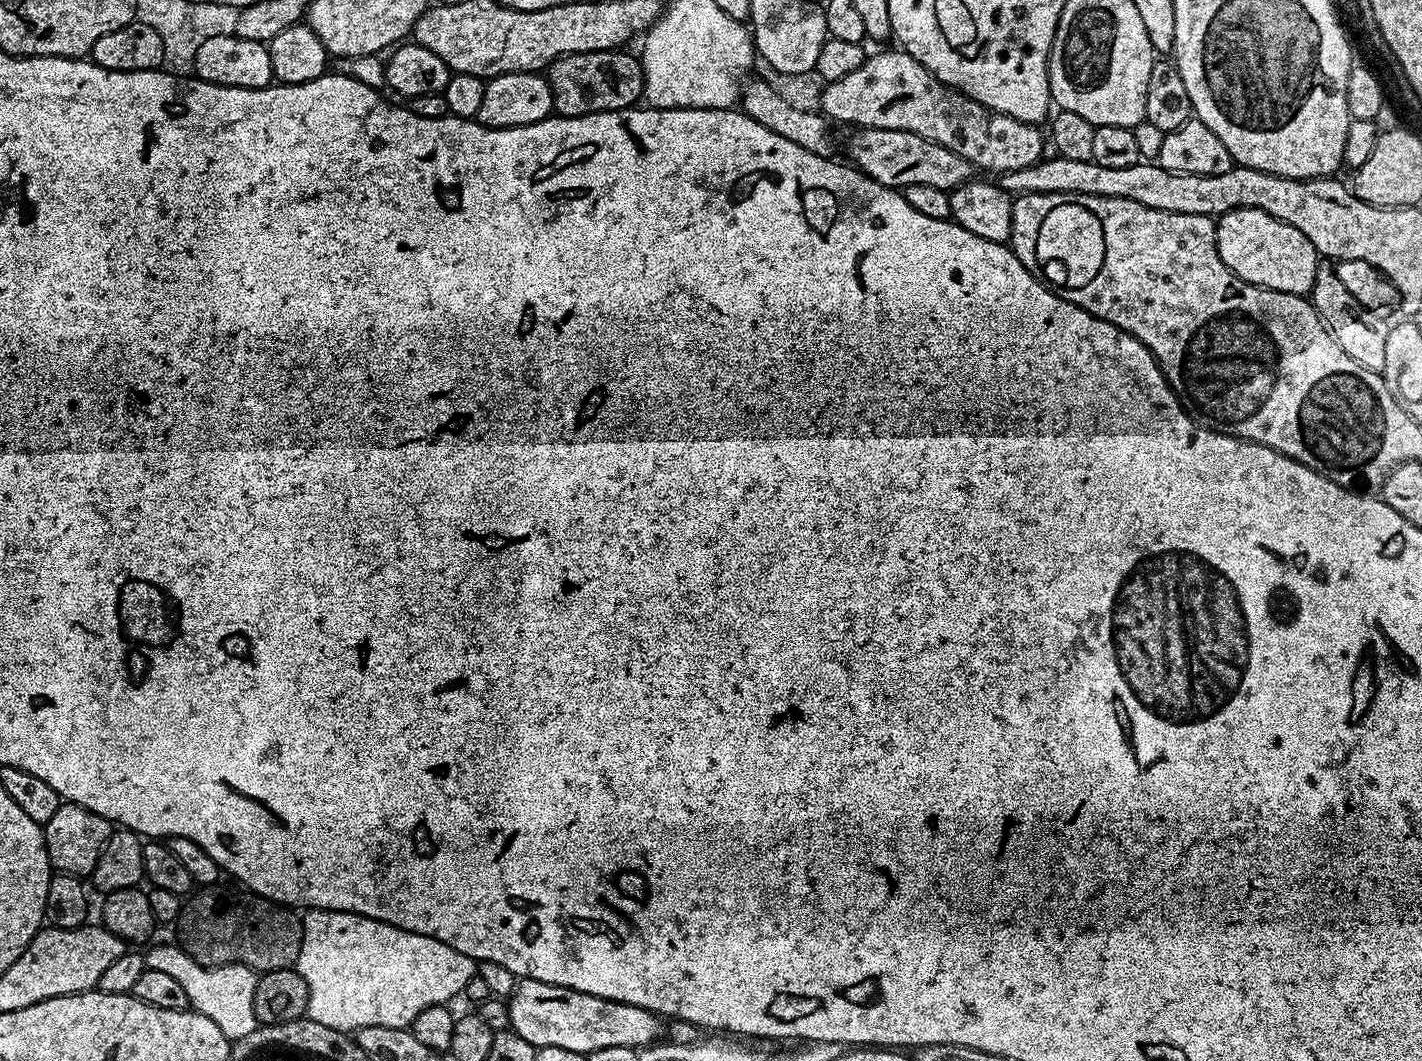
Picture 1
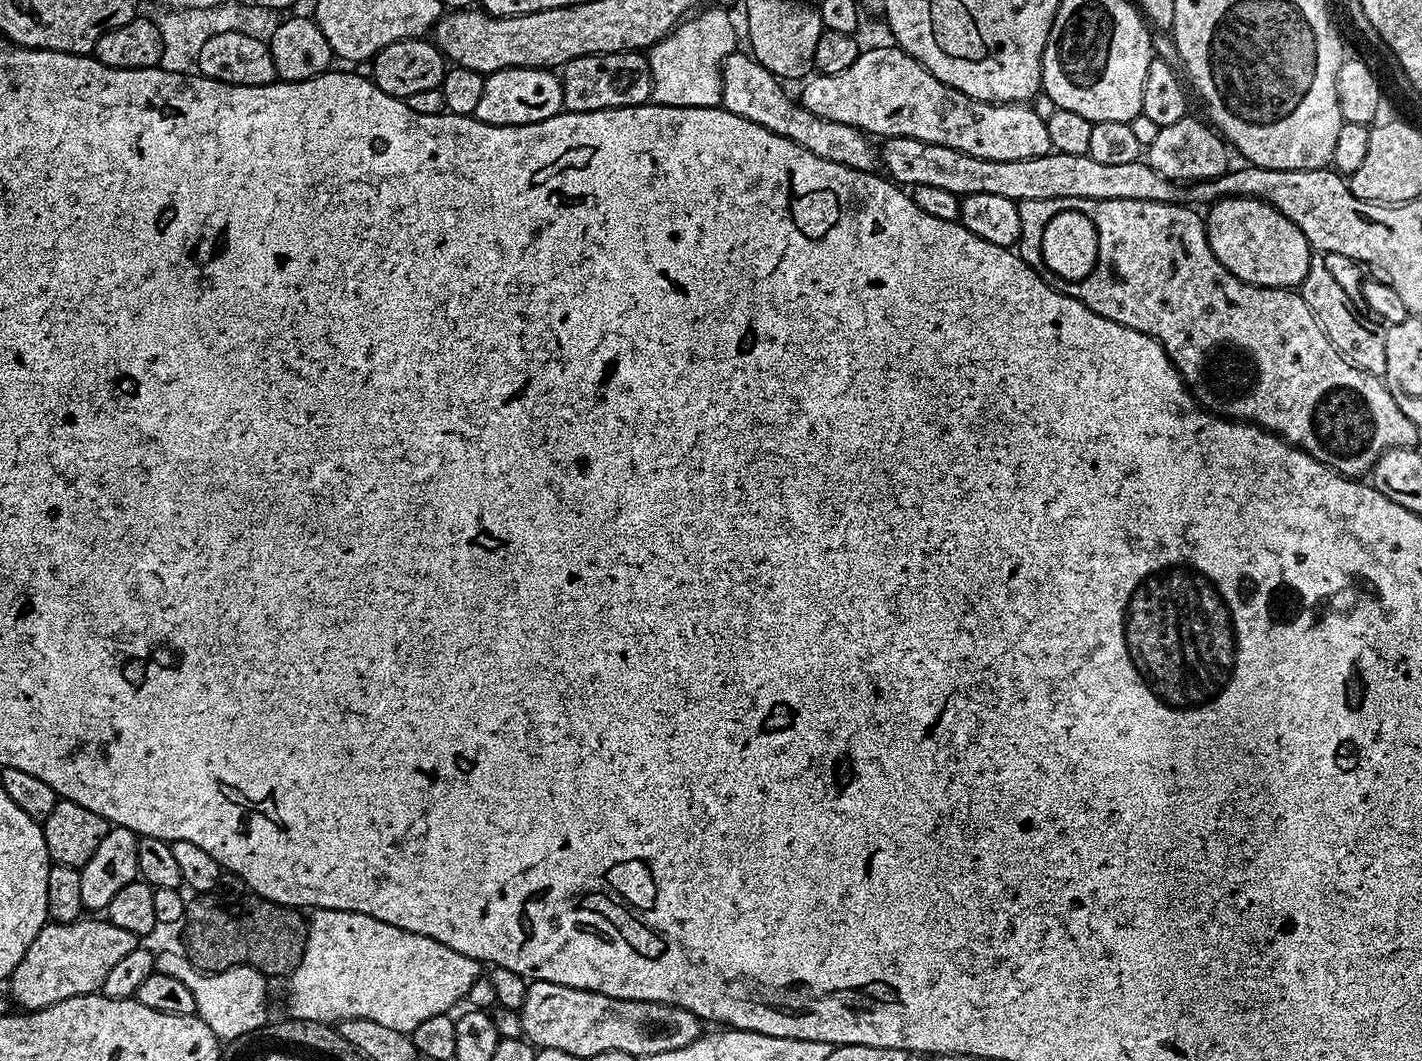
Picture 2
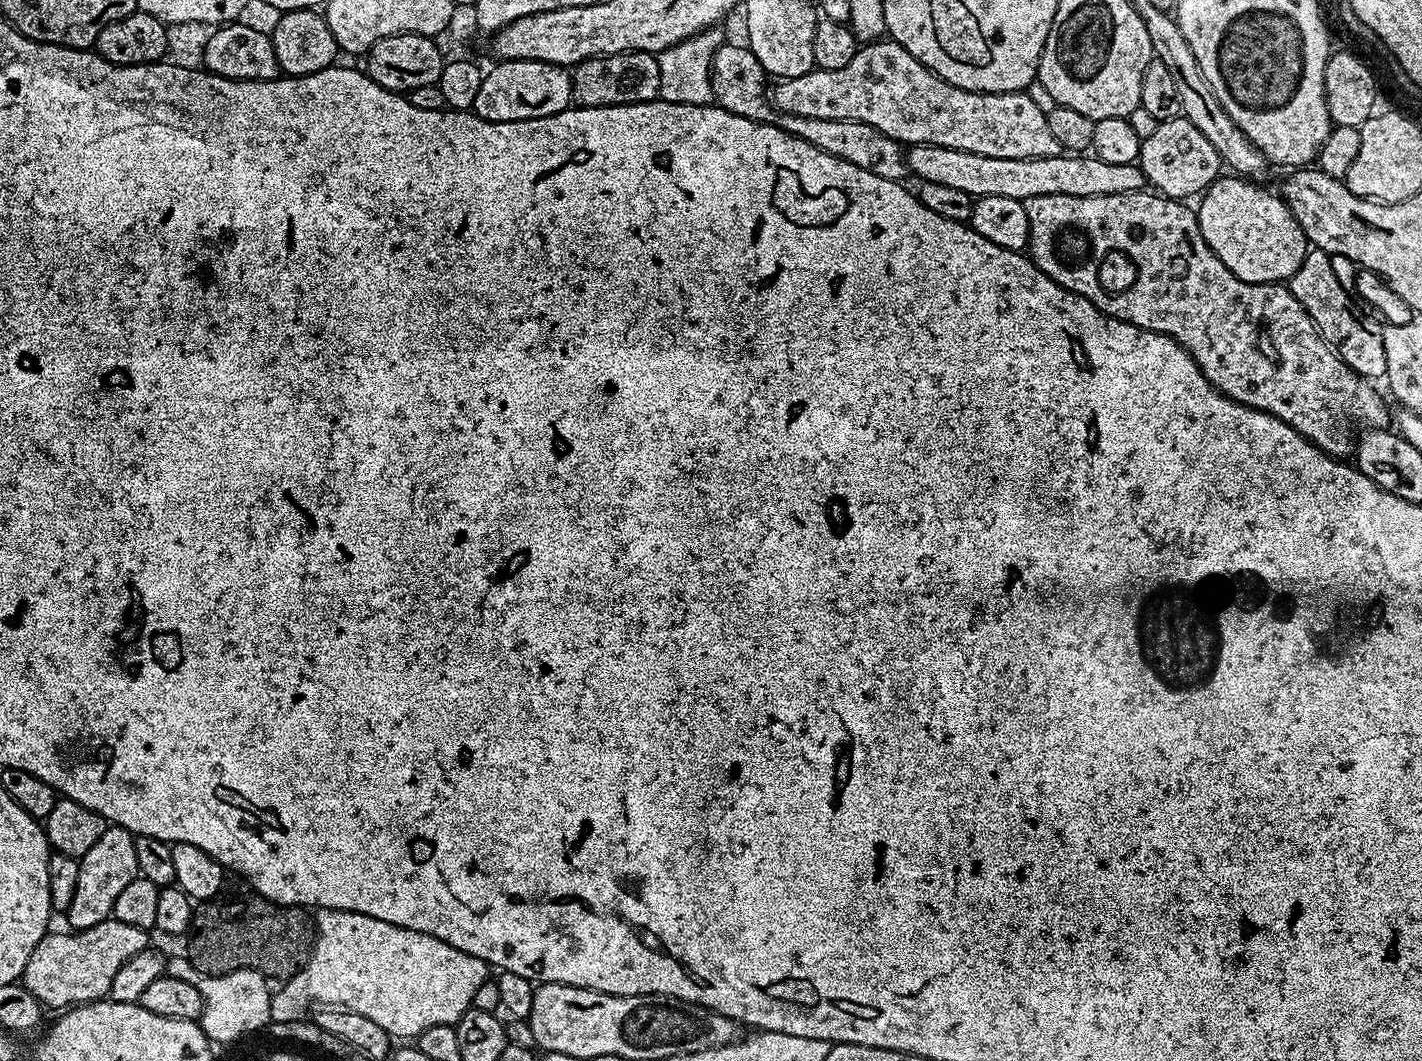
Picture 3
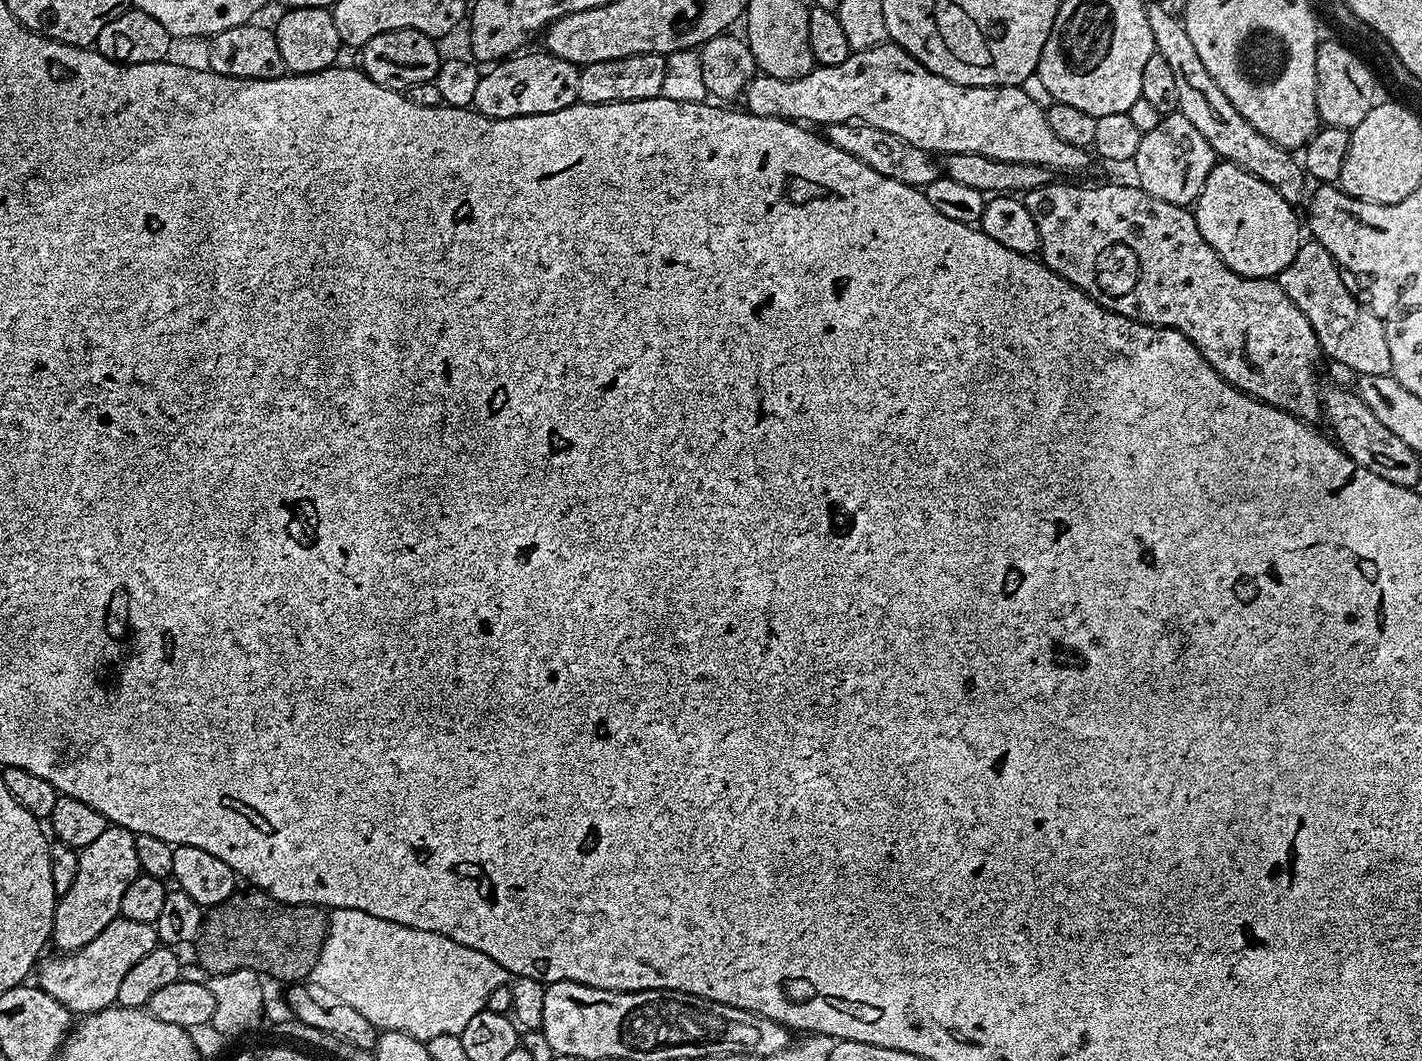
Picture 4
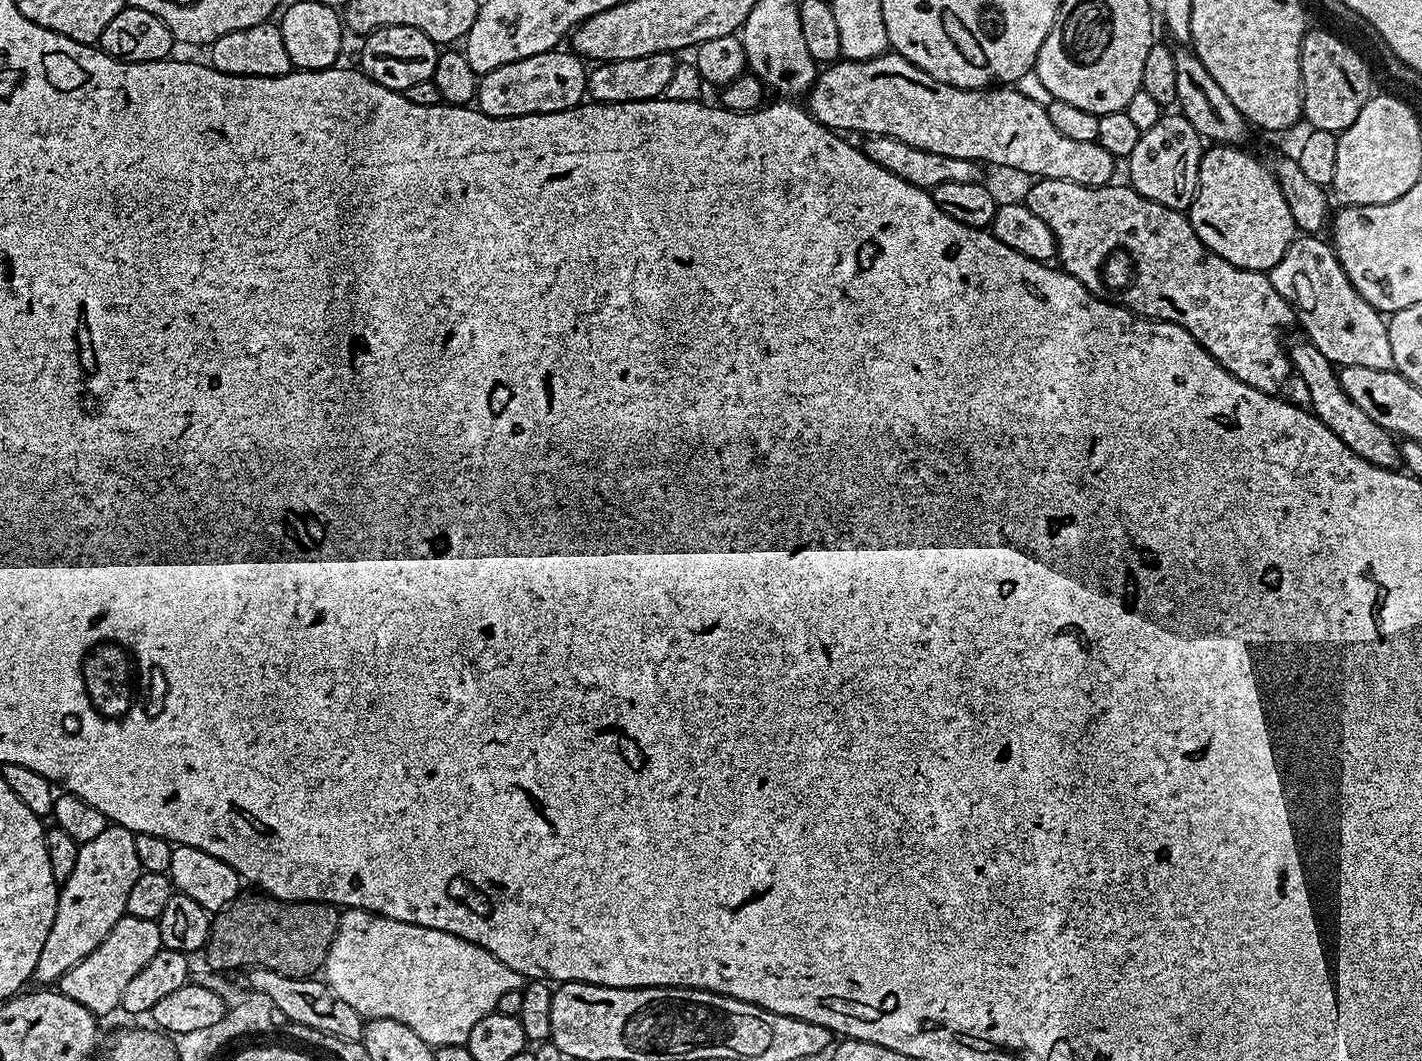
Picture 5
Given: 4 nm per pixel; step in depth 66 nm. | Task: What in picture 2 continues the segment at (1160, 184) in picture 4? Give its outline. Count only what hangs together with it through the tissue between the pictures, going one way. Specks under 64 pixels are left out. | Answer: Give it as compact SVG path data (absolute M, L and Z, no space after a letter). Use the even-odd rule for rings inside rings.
M1189 114L1182 118L1182 122L1174 122L1174 126L1160 128L1158 138L1154 138L1154 142L1146 145L1146 163L1154 170L1158 170L1158 174L1162 174L1167 180L1177 182L1213 180L1229 171L1230 148L1224 137L1215 127L1209 126L1203 119L1195 120L1194 116Z

